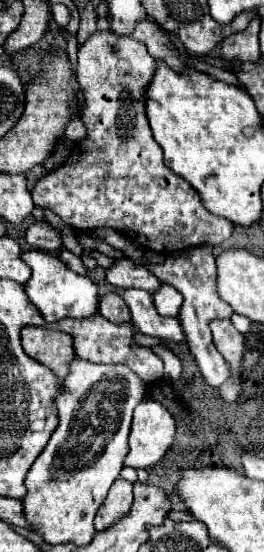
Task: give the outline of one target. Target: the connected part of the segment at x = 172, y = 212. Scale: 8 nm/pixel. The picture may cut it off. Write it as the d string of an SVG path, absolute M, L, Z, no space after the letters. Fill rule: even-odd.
M97 30L93 36L89 36L83 44L79 44L79 54L77 54L77 80L79 80L79 86L83 88L83 94L85 94L85 108L83 108L83 124L87 128L87 138L81 140L81 144L75 148L75 152L65 160L65 164L61 164L59 168L55 168L53 172L45 174L33 188L31 196L33 196L33 202L35 206L43 206L43 208L49 208L53 210L65 224L77 228L77 230L91 230L91 228L113 228L113 230L119 230L123 232L129 240L133 240L137 246L145 248L145 250L155 250L155 252L163 252L163 254L171 254L171 252L177 252L177 250L185 250L185 248L191 248L191 246L199 246L199 244L221 244L223 240L227 240L233 232L233 222L227 220L227 218L219 218L219 216L213 216L199 192L195 188L191 188L191 184L187 184L185 178L177 176L175 172L171 172L165 164L163 164L163 152L159 148L159 144L155 142L155 138L151 136L151 130L149 130L149 124L147 124L147 116L143 114L143 88L147 88L147 80L151 80L151 72L155 70L155 58L147 52L147 46L139 40L133 40L131 36L119 36L111 30Z

